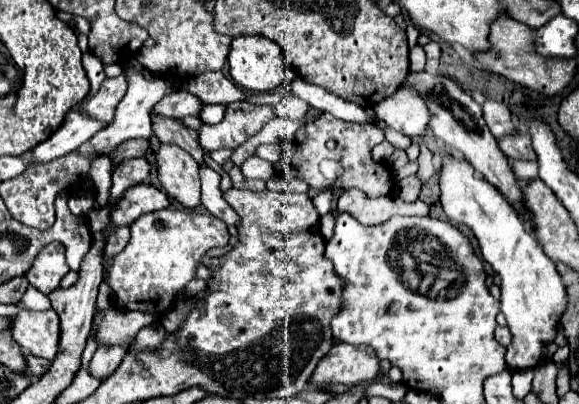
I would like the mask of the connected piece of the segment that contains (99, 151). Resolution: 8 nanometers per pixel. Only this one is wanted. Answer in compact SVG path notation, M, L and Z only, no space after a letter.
M130 70L128 72L128 92L126 96L122 98L122 102L118 104L116 108L116 116L114 116L114 122L100 130L98 134L94 134L94 138L90 138L88 142L84 142L76 152L82 154L84 158L92 158L92 156L102 156L102 154L112 154L112 150L122 144L124 140L130 140L130 138L144 138L144 140L150 140L154 136L152 132L152 122L150 122L150 112L154 108L154 104L158 104L166 94L176 90L176 87L172 87L167 80L163 78L155 78L153 80L146 80L143 76L140 76L138 72Z

